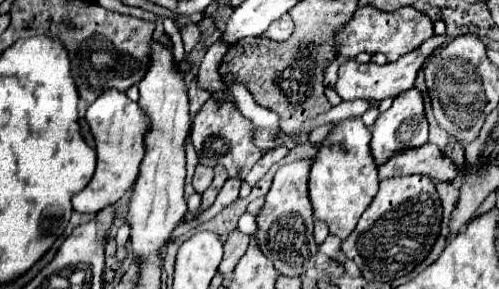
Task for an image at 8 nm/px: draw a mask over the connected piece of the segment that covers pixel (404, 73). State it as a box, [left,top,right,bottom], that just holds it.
[336,35,446,101]

